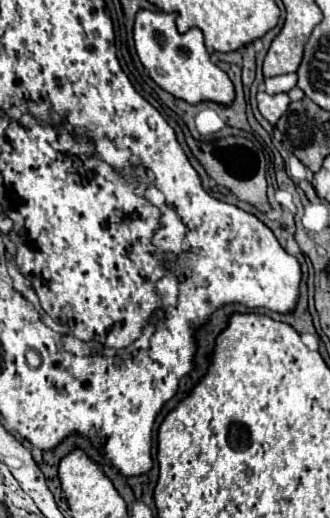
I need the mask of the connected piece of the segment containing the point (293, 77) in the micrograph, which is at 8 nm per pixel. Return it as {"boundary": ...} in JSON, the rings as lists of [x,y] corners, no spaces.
{"boundary":[[[287,73],[287,75],[279,75],[279,77],[271,77],[271,79],[265,79],[265,91],[267,93],[287,93],[289,89],[293,89],[297,83],[297,73]]]}

